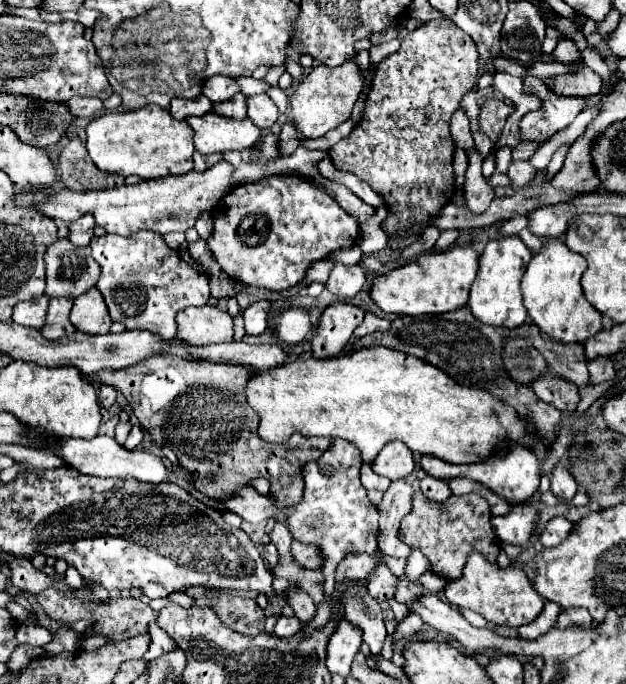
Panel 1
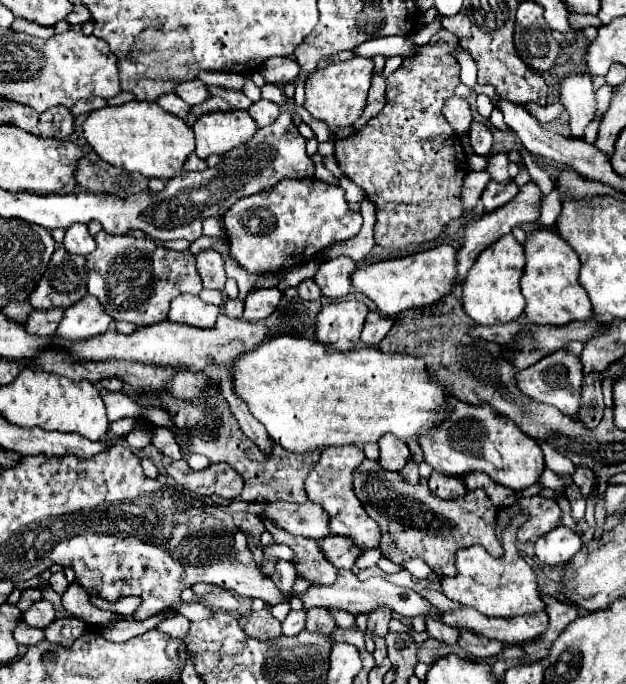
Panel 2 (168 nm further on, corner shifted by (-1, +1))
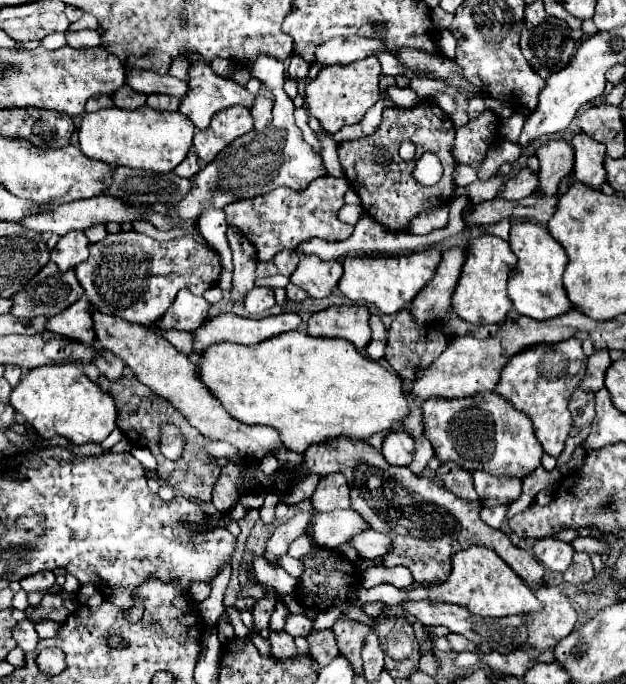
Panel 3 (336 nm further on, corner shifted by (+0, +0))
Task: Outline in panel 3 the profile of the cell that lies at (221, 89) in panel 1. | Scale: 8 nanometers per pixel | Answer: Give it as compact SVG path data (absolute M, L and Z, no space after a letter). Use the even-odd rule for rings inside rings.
M128 68L126 70L126 84L142 94L168 94L182 98L188 92L186 82L172 78L168 74L156 74L150 70L140 70L140 68Z

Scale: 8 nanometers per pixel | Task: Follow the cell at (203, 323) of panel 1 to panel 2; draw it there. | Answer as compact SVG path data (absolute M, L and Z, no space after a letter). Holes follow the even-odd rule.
M179 295L171 303L169 321L173 323L185 323L199 329L211 329L215 327L215 321L219 317L219 307L209 305L201 301L197 295Z

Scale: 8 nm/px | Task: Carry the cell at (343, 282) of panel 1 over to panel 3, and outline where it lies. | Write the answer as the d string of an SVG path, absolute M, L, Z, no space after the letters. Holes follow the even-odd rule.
M302 254L290 282L302 288L310 298L326 298L332 288L336 288L340 276L342 264L338 260L318 260L318 256Z

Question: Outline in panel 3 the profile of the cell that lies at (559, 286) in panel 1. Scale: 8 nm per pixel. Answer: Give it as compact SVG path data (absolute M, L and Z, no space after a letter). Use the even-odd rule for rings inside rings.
M514 222L508 244L518 258L514 272L508 278L508 296L514 304L514 310L534 320L550 320L568 312L572 304L562 286L562 274L568 264L568 256L564 248L550 236L548 228L534 222Z

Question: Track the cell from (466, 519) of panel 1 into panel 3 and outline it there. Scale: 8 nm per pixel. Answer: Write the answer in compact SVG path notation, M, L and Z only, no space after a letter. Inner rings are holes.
M326 440L326 444L314 444L314 448L308 448L308 452L306 452L306 464L308 464L308 470L312 474L318 474L318 476L320 474L330 474L330 472L342 472L346 476L350 492L352 492L352 510L362 514L362 518L368 520L368 524L374 530L384 532L384 534L388 534L392 538L394 548L382 558L386 568L404 564L412 572L414 580L420 582L420 584L442 582L450 574L452 556L456 552L472 546L472 544L480 544L480 546L486 546L486 548L494 550L526 584L530 584L530 586L544 584L544 568L542 568L542 564L538 564L532 558L532 554L528 554L526 550L516 548L504 532L494 530L488 524L484 524L482 518L480 518L480 510L482 510L480 502L462 500L462 498L454 496L450 490L442 488L440 482L416 476L410 468L390 466L384 460L382 452L372 448L366 440Z

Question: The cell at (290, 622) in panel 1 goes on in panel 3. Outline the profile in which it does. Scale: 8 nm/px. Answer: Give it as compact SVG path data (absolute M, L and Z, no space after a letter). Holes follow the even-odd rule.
M290 614L284 628L290 636L308 636L312 632L312 620L306 614Z

